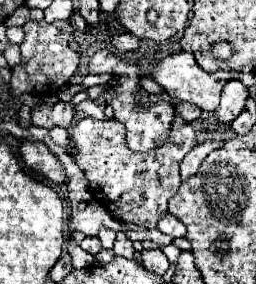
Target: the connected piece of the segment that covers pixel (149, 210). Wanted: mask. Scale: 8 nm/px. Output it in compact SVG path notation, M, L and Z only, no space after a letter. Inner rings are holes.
M91 116L81 118L71 128L71 140L77 146L75 162L85 172L93 198L107 206L121 222L133 222L143 228L155 228L159 218L167 214L167 202L181 186L179 162L197 146L195 132L189 122L175 116L171 124L169 140L147 154L133 152L125 144L125 130L119 120L95 120Z

